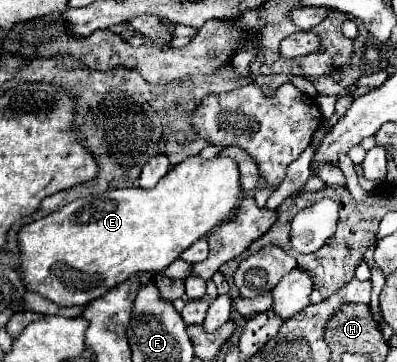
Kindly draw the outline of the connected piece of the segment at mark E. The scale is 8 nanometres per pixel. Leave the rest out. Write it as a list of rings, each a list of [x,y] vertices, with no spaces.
[[[190,156],[174,166],[154,188],[124,188],[106,190],[100,194],[78,198],[46,218],[30,222],[18,232],[20,270],[26,290],[44,296],[58,306],[86,306],[94,298],[106,294],[110,288],[122,284],[138,272],[158,272],[172,264],[192,242],[210,234],[210,230],[234,214],[238,208],[242,188],[238,182],[238,166],[234,160],[216,156],[204,160]]]

